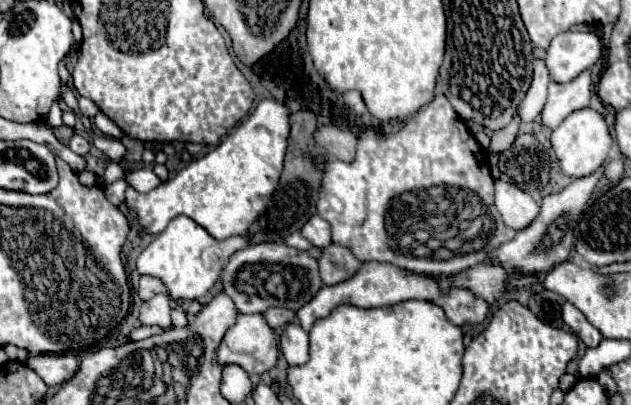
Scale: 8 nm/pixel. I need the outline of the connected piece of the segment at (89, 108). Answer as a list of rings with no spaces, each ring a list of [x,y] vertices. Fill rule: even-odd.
[[[78,97],[78,105],[80,105],[80,113],[82,113],[84,117],[88,117],[88,119],[92,119],[92,117],[98,113],[96,103],[92,103],[92,101],[86,99],[86,97]]]

